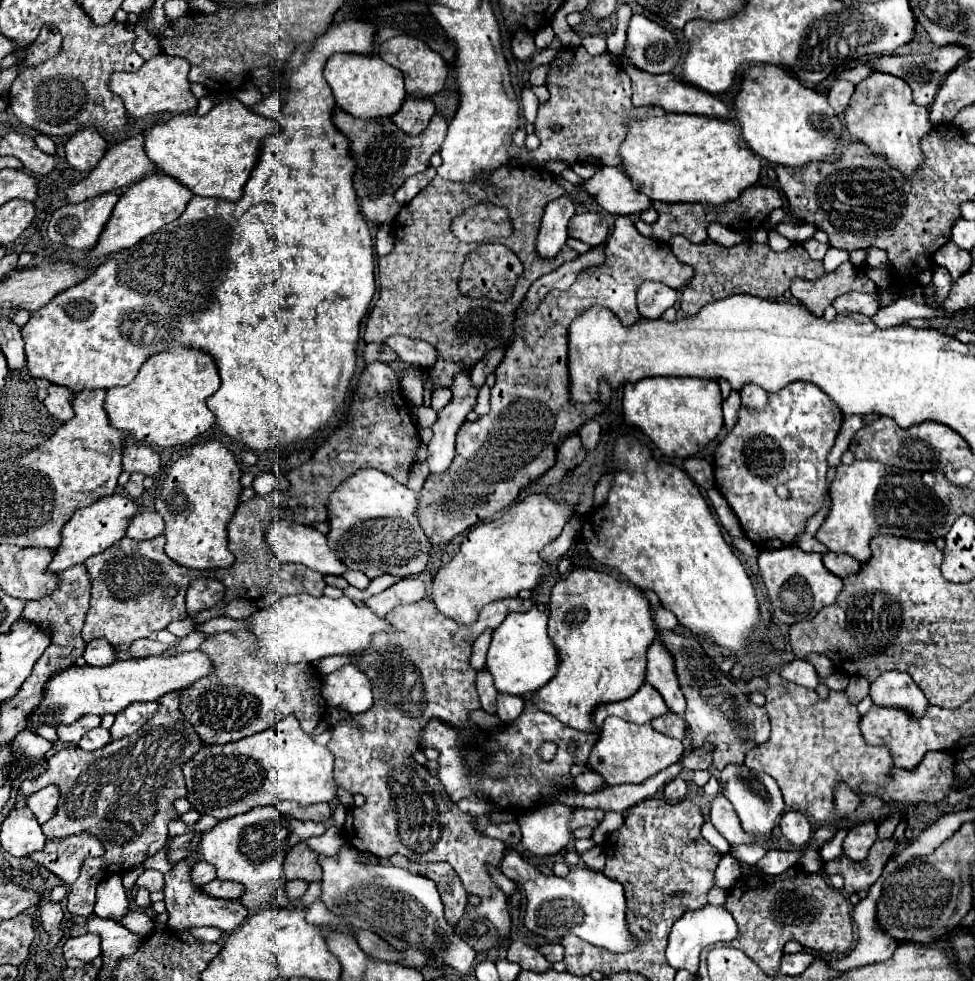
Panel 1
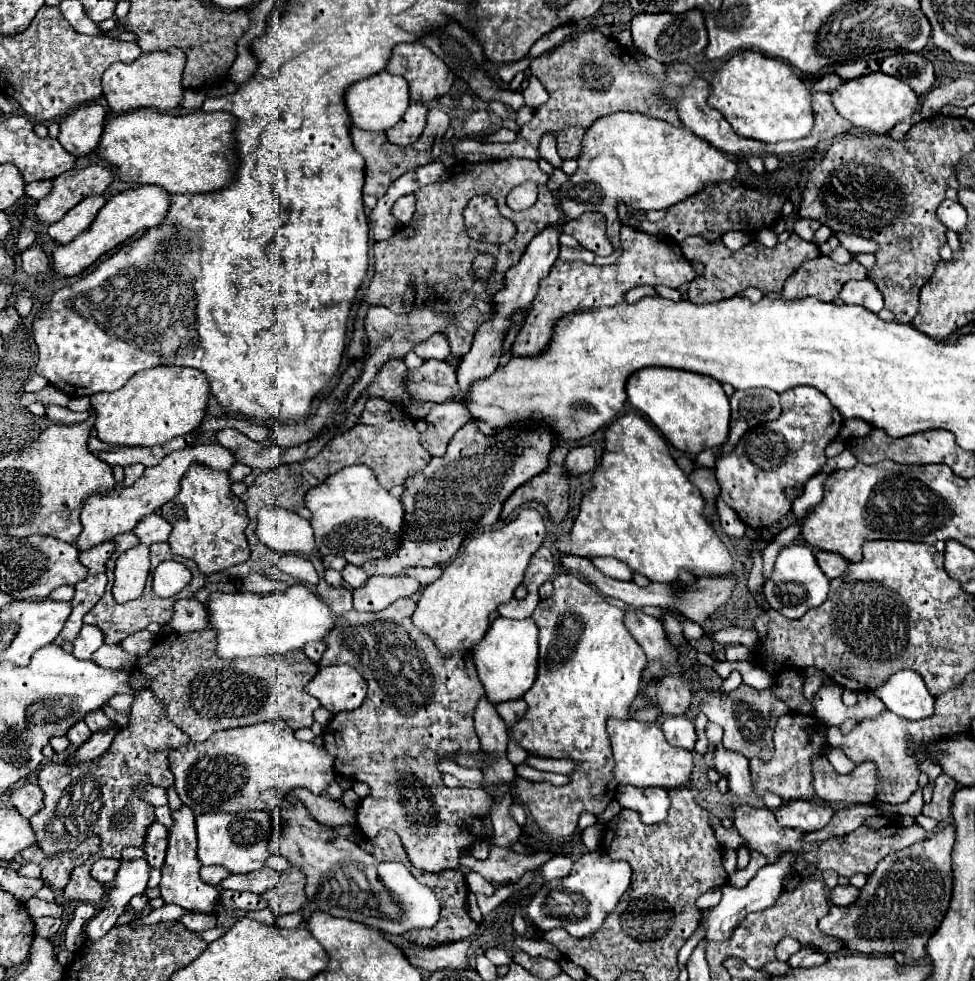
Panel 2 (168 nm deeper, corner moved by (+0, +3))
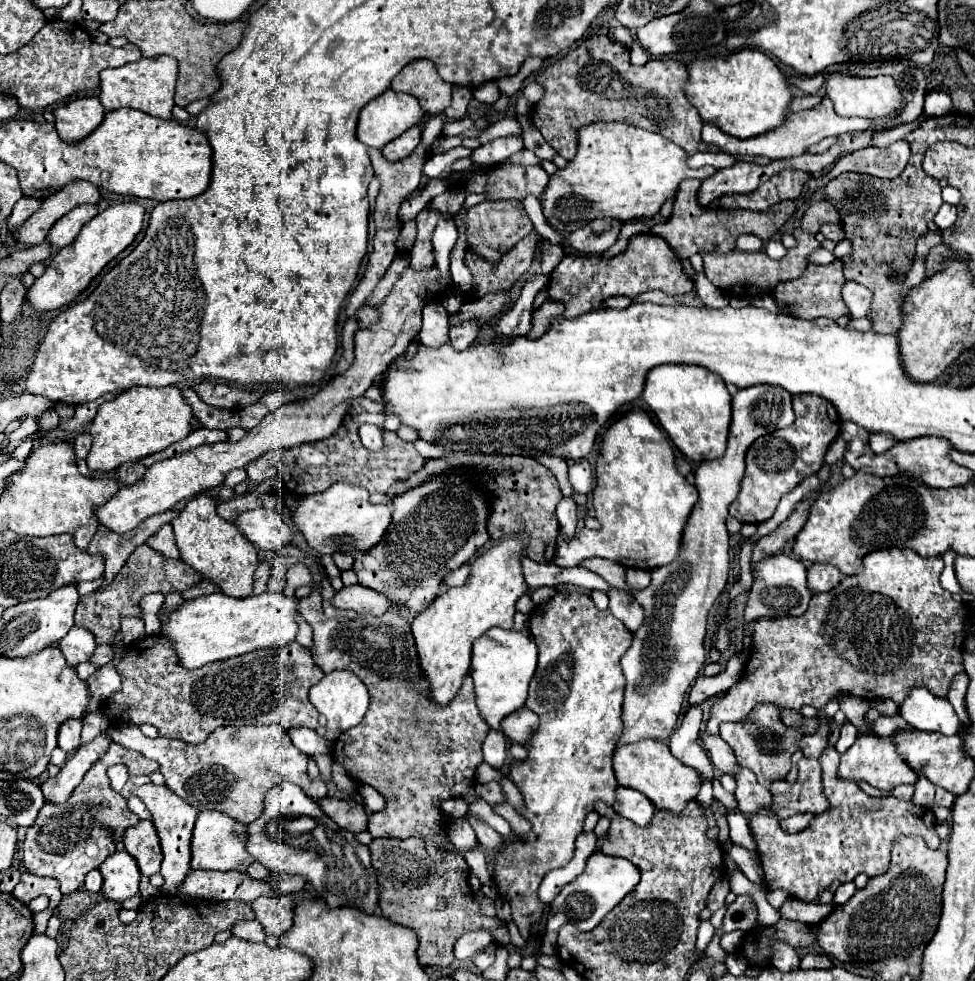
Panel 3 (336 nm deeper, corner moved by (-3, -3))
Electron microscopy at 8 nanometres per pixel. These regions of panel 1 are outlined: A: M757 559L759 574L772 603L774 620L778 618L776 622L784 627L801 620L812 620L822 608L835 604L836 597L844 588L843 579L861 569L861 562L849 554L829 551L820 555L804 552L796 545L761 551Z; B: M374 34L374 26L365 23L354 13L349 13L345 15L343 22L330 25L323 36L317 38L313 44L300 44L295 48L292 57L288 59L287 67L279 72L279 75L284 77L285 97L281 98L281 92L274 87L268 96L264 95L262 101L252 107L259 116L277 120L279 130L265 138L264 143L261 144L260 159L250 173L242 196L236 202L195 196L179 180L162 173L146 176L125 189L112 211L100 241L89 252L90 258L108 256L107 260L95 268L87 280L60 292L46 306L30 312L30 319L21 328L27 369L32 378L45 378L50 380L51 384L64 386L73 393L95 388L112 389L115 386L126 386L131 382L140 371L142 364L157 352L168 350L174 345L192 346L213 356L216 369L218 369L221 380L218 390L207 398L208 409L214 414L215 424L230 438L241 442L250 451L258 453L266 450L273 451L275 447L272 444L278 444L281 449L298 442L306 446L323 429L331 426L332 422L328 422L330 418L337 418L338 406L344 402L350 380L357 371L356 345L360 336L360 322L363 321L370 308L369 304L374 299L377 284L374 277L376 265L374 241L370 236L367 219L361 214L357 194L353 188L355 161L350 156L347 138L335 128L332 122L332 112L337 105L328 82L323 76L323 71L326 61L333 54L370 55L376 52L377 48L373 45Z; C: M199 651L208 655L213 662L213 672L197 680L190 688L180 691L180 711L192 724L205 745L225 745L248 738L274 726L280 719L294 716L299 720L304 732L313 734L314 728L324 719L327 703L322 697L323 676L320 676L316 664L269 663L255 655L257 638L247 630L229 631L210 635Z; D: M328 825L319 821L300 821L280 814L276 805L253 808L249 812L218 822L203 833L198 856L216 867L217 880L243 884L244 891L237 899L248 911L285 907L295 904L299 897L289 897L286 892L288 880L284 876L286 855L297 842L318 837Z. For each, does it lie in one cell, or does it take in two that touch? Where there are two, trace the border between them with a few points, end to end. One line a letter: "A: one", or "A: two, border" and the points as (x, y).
A: two, border (823, 555), (823, 563), (833, 573), (843, 578)
B: two, border (194, 195), (181, 214), (175, 219), (162, 225), (129, 247), (114, 252), (108, 257)
C: one
D: one

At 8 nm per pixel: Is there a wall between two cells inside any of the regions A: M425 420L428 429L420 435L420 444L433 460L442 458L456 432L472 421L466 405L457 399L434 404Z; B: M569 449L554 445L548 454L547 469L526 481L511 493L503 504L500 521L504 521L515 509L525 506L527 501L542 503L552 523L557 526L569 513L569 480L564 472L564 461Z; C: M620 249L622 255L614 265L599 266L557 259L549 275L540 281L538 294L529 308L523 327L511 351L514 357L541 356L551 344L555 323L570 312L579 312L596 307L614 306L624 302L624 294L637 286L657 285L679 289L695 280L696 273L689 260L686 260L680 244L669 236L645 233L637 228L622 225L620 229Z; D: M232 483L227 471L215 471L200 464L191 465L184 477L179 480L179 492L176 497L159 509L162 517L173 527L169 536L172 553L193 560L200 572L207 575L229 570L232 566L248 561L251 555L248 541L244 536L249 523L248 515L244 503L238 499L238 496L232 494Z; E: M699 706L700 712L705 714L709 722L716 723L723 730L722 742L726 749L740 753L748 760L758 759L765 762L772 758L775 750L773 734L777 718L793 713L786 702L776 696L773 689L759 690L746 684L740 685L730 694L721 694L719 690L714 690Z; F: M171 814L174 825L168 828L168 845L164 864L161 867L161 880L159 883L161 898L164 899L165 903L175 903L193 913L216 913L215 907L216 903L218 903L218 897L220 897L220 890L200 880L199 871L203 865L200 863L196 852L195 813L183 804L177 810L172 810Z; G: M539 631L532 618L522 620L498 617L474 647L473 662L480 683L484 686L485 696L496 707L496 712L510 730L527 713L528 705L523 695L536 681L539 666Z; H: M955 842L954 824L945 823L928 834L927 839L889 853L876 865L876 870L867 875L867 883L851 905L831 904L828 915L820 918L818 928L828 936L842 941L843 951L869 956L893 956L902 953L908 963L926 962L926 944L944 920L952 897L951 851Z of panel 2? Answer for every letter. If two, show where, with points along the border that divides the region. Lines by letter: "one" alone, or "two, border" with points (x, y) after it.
A: one
B: one
C: one
D: one
E: one
F: one
G: two, border (522, 698), (509, 699), (504, 702), (498, 702), (495, 705)
H: one

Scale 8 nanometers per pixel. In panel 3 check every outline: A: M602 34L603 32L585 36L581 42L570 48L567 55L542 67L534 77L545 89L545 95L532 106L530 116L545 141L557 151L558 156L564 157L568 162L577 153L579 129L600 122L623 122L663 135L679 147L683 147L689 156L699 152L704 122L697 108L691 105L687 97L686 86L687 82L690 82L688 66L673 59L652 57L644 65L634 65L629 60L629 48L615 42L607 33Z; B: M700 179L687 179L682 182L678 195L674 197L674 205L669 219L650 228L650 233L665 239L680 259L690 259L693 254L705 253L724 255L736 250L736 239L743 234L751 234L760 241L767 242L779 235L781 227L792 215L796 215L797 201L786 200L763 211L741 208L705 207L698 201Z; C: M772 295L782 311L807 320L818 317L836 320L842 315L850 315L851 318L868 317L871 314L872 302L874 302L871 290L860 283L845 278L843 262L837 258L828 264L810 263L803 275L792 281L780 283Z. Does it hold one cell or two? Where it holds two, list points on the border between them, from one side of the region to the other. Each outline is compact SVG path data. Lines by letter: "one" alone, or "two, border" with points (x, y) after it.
A: one
B: one
C: two, border (847, 279), (841, 287), (841, 297), (849, 314)

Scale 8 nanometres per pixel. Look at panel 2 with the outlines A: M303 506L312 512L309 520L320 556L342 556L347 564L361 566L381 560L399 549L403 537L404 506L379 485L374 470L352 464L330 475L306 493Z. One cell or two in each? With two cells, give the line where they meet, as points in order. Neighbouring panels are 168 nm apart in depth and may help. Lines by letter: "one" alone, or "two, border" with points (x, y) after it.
A: one

